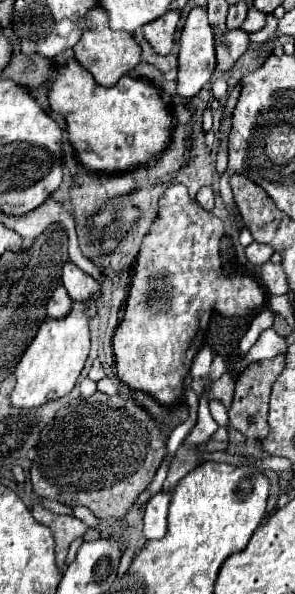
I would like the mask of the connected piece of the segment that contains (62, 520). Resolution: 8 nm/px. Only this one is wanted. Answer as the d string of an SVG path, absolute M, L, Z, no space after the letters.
M43 505L33 507L33 517L53 531L53 537L55 537L55 543L57 543L57 565L63 567L69 543L77 537L83 537L83 533L87 531L87 525L83 521L79 521L77 517L51 513Z

